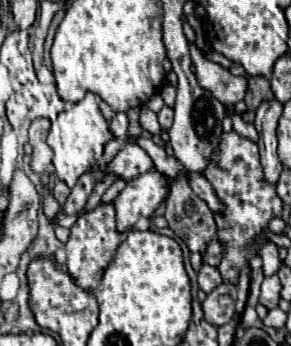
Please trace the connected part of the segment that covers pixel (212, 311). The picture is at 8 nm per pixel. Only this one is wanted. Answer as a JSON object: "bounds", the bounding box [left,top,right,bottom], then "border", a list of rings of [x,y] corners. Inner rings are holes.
{"bounds":[203,284,237,326],"border":[[[219,284],[211,294],[207,294],[203,306],[205,320],[213,326],[223,326],[233,320],[235,314],[237,288],[233,284]]]}

